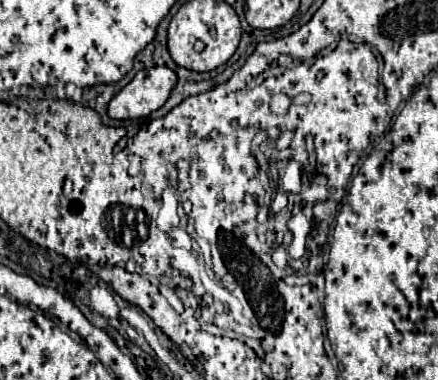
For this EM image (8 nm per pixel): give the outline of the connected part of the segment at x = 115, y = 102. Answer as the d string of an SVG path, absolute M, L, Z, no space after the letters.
M150 67L136 73L136 77L112 97L108 115L114 119L138 119L160 109L176 85L176 73L168 67Z

